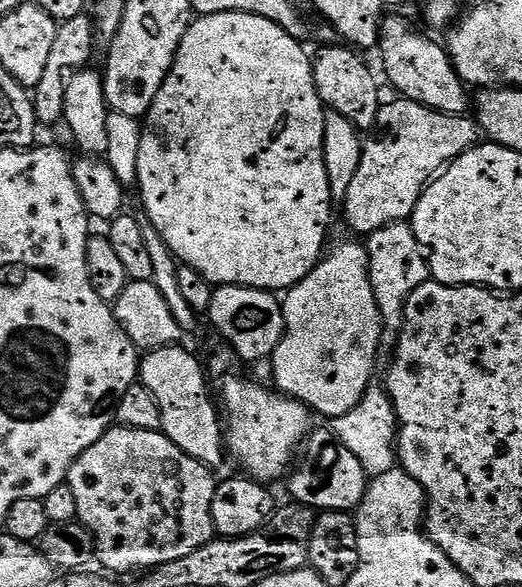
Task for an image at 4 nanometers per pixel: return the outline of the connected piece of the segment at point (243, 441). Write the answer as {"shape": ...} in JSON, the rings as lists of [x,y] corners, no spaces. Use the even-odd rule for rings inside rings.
{"shape":[[[231,381],[223,389],[223,401],[227,404],[225,417],[231,420],[225,425],[226,448],[230,456],[232,453],[248,469],[244,470],[260,483],[272,483],[278,477],[288,476],[297,450],[313,429],[313,414],[307,406],[271,389],[255,381]]]}

